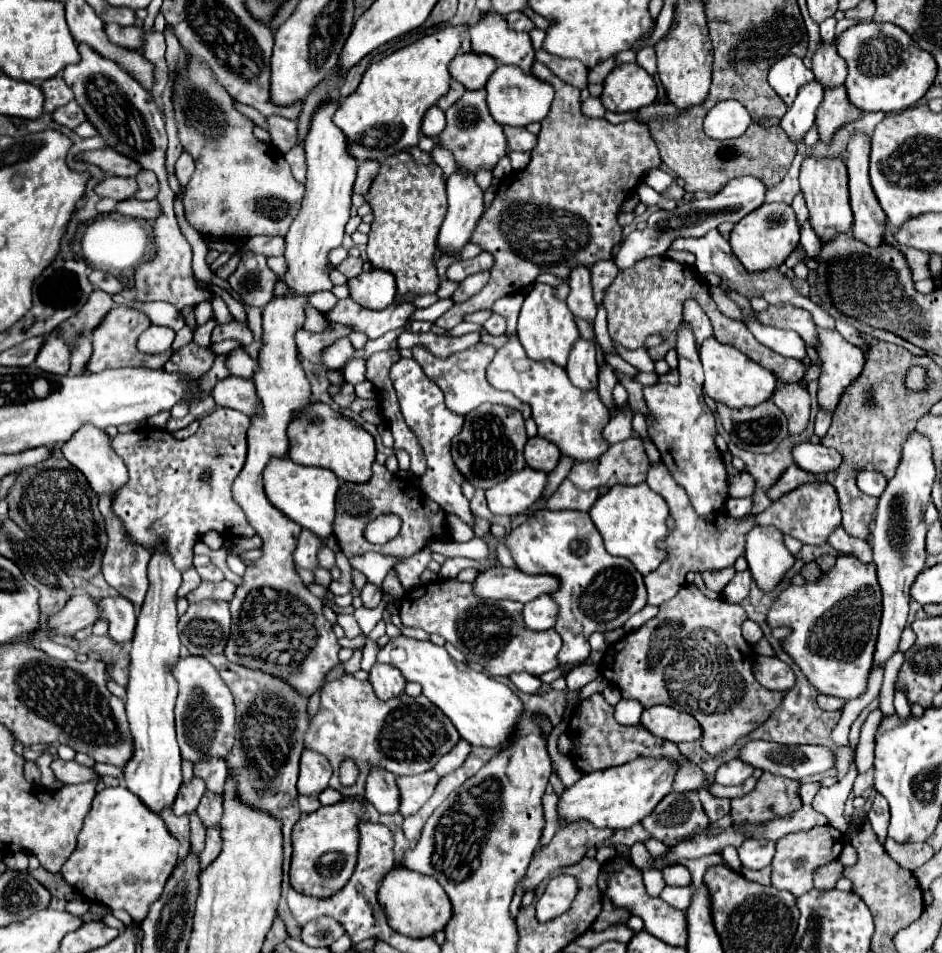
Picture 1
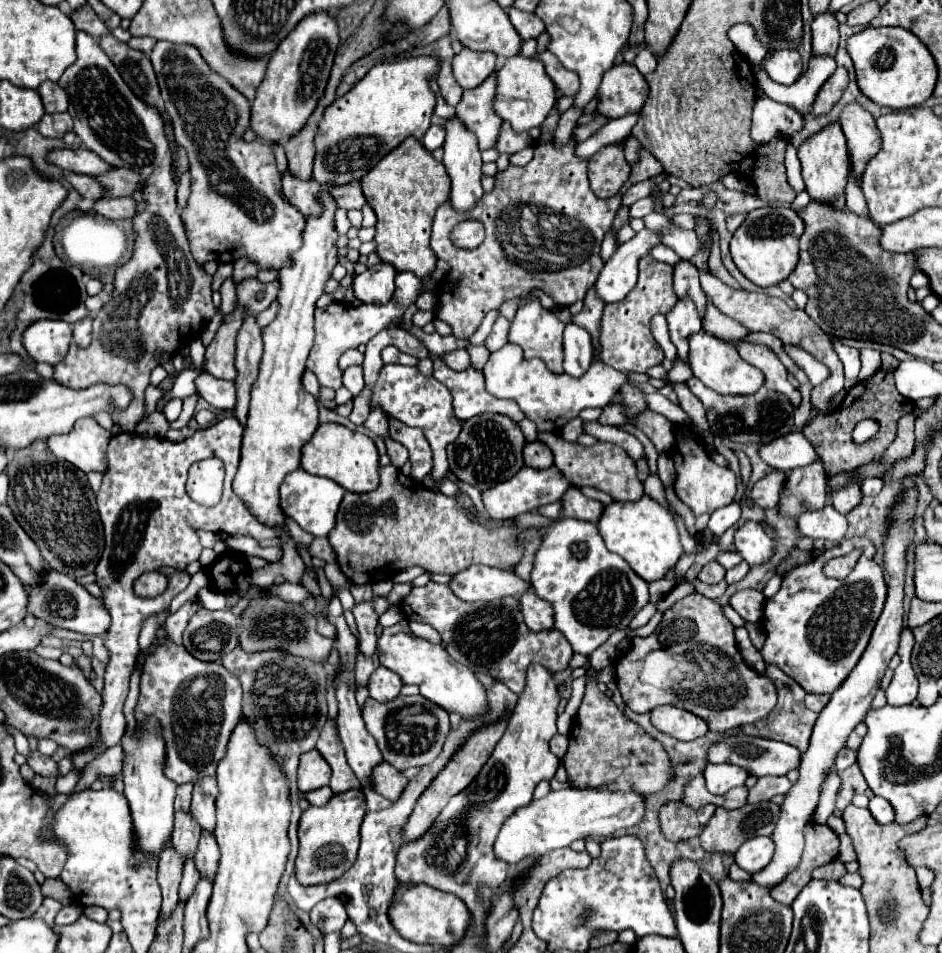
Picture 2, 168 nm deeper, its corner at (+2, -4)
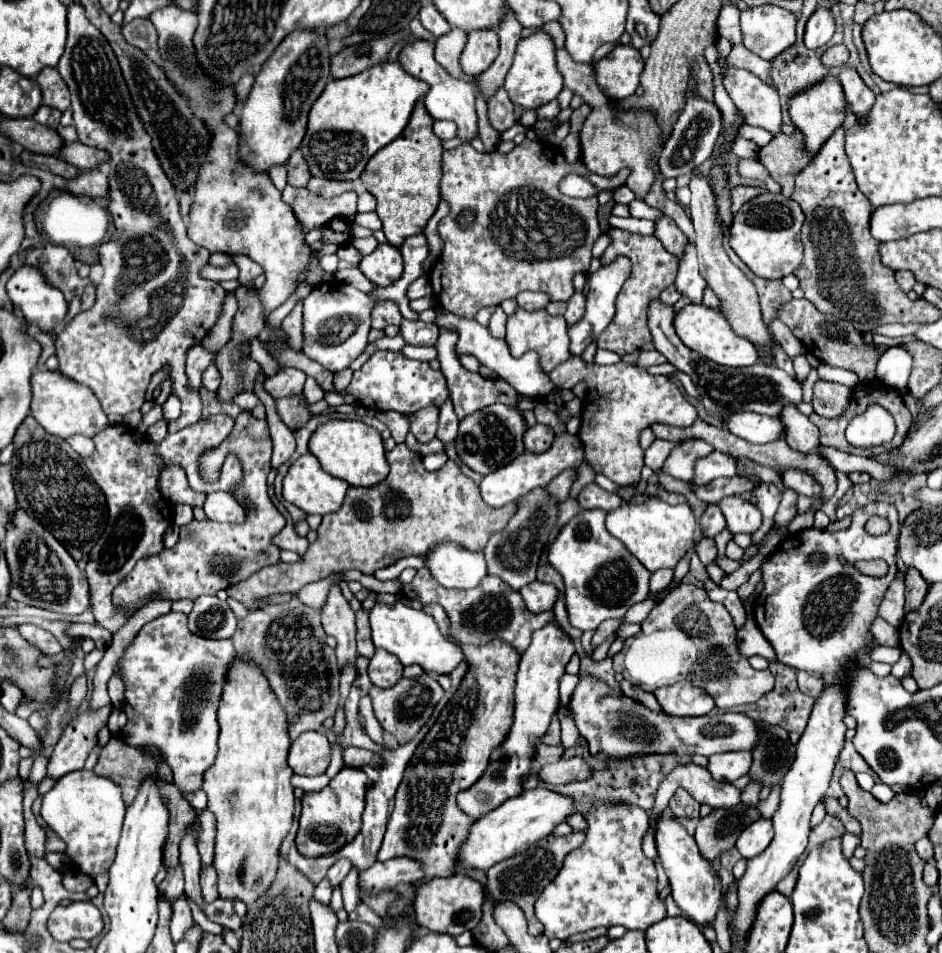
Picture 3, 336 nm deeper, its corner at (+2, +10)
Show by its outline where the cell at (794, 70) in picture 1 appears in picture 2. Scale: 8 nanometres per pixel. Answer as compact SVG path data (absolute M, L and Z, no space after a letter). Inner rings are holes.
M773 50L769 52L769 58L763 58L757 66L753 66L753 72L765 72L771 80L779 84L793 84L801 76L801 58L797 50Z

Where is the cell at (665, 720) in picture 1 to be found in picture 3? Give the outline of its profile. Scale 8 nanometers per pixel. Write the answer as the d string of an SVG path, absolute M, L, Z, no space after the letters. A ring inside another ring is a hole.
M679 682L677 686L655 690L655 698L661 708L675 718L707 716L715 708L713 698L709 698L703 690L695 690L695 686L689 682Z

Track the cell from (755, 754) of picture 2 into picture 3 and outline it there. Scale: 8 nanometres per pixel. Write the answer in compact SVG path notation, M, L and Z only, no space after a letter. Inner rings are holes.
M583 678L577 684L569 702L569 710L581 736L585 736L589 742L589 750L609 758L627 758L649 752L677 752L681 758L689 758L691 754L713 756L717 752L737 750L751 752L761 738L761 728L745 714L725 712L721 716L715 714L699 718L673 718L663 712L651 712L647 706L623 696L621 692L609 690L603 682L595 682L593 678Z

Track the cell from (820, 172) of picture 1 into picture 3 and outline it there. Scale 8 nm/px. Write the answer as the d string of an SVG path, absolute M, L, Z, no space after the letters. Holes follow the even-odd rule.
M827 78L827 80L819 82L817 86L809 88L807 92L791 98L789 116L791 116L791 122L795 124L795 128L801 130L801 134L805 138L805 148L809 150L811 156L815 156L821 150L821 146L833 136L837 126L841 126L845 120L845 96L843 96L841 84L833 78Z

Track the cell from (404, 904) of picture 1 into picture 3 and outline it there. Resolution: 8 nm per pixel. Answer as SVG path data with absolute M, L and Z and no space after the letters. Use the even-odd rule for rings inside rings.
M451 876L451 878L431 878L417 886L413 898L413 912L419 926L437 932L459 936L465 930L475 930L481 920L483 906L483 890L481 884L471 880L469 876Z

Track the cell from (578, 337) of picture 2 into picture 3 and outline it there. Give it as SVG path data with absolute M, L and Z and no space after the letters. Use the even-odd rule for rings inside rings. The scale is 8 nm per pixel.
M575 292L573 298L569 298L565 320L569 326L573 326L583 318L583 314L585 314L585 296L583 296L583 292Z

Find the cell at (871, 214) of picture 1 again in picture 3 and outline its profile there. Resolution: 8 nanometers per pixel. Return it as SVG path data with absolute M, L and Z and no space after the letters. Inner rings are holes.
M843 68L839 82L845 92L845 100L851 106L853 114L861 120L869 114L869 110L875 104L875 94L865 86L865 82L859 78L859 74L853 68Z

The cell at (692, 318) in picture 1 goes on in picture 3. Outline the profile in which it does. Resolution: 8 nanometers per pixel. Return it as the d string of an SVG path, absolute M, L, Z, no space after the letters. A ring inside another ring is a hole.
M665 216L655 224L655 236L661 240L667 252L671 252L675 258L683 258L687 236L679 230L679 226L671 218Z

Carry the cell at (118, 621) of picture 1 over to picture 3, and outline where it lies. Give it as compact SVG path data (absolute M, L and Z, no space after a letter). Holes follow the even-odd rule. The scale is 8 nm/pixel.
M17 510L13 518L13 528L7 530L5 538L7 562L11 568L11 598L35 606L53 610L59 614L83 614L91 608L91 596L85 574L79 570L77 562L69 556L69 552L49 534L39 522L33 522L23 510Z

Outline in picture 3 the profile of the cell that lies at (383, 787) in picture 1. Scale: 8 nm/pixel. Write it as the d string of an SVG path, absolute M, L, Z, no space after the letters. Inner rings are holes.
M339 586L329 590L329 598L325 608L321 610L323 630L337 640L337 666L343 670L347 664L357 660L357 646L355 646L355 612L351 610L349 602L343 598Z

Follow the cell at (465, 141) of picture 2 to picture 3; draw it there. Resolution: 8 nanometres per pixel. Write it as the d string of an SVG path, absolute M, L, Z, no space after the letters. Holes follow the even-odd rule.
M415 40L413 44L409 44L401 56L399 62L403 64L403 68L419 78L425 80L431 88L425 94L425 108L427 112L435 118L435 120L453 120L457 124L457 138L461 138L463 142L471 142L477 136L477 112L475 112L475 94L473 94L473 84L465 82L465 80L457 80L453 76L449 76L433 58L433 44L429 44L427 40Z

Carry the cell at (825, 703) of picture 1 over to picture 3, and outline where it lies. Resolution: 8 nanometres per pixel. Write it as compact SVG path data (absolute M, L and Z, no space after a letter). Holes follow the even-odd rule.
M797 672L797 682L799 682L799 690L803 694L809 694L813 698L817 698L823 688L825 688L825 680L815 676L815 674L805 674L805 672Z

